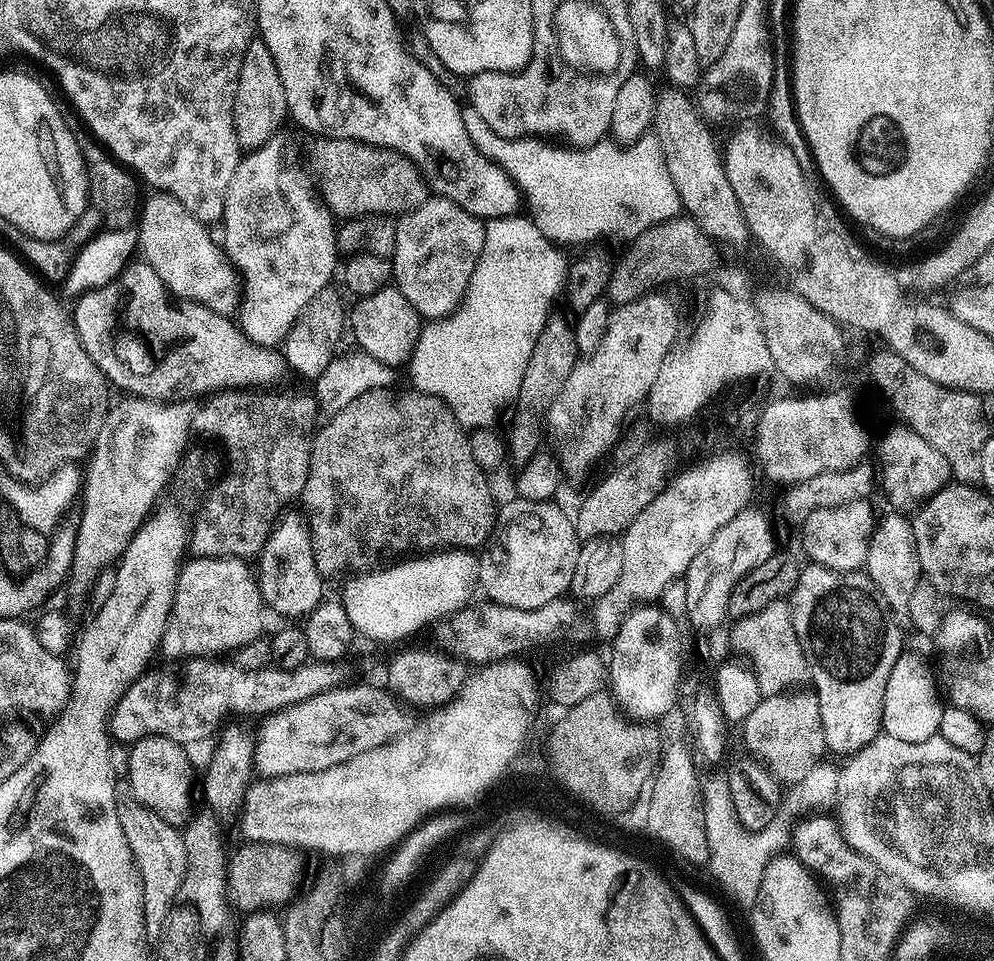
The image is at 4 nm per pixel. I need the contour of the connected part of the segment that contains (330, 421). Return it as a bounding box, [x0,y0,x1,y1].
[302,386,498,578]

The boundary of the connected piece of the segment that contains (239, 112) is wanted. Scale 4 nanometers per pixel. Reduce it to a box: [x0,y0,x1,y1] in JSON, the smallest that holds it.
[234,38,287,149]

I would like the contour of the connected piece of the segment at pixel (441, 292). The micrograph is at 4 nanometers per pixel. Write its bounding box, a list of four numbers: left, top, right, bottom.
[390,195,485,322]

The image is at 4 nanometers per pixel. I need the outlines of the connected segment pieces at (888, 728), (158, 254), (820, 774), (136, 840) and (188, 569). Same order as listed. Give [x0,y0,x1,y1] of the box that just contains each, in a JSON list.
[[883,651,944,742],[138,194,242,317],[702,762,840,910],[117,794,186,929],[162,556,266,658]]

